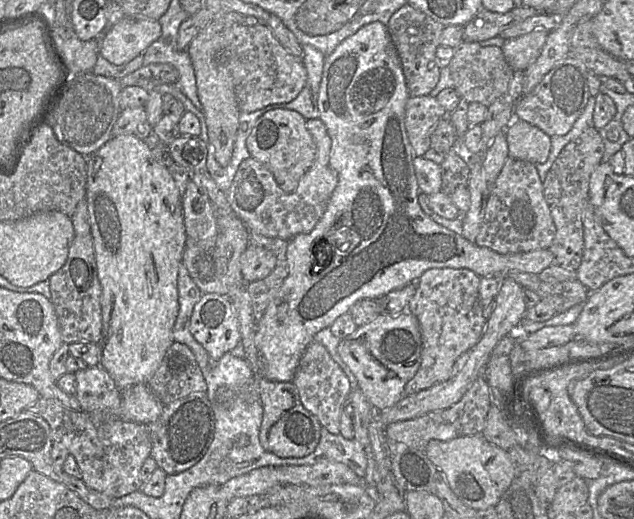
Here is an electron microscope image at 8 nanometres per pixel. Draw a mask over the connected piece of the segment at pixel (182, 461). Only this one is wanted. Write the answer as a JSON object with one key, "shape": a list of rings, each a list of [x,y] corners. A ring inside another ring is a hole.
{"shape":[[[195,392],[164,405],[157,420],[148,424],[152,445],[150,457],[167,475],[179,474],[198,463],[215,433],[215,418],[206,392]]]}

